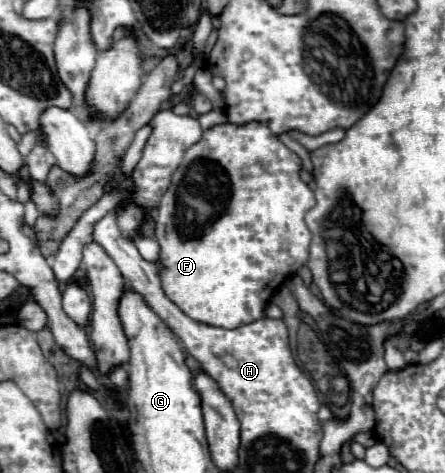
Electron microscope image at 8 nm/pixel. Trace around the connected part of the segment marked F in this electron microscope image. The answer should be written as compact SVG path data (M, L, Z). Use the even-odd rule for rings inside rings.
M251 121L245 125L233 125L233 123L215 125L203 133L201 141L197 141L193 147L187 149L183 163L173 173L171 187L161 197L159 207L157 207L157 215L155 215L155 237L161 245L161 263L165 267L165 271L161 271L163 291L169 299L173 299L173 303L177 303L177 307L181 307L181 311L185 315L189 315L191 319L195 319L199 323L223 327L223 329L235 329L239 325L245 325L245 323L251 323L251 321L265 317L265 307L267 307L269 299L273 297L273 293L283 285L283 281L289 275L293 275L309 259L311 231L305 223L305 213L315 205L315 197L313 197L313 191L309 189L309 185L301 179L301 175L299 175L301 169L303 169L301 157L297 153L293 153L291 149L287 149L281 143L281 139L269 131L267 125L257 123L257 121Z

